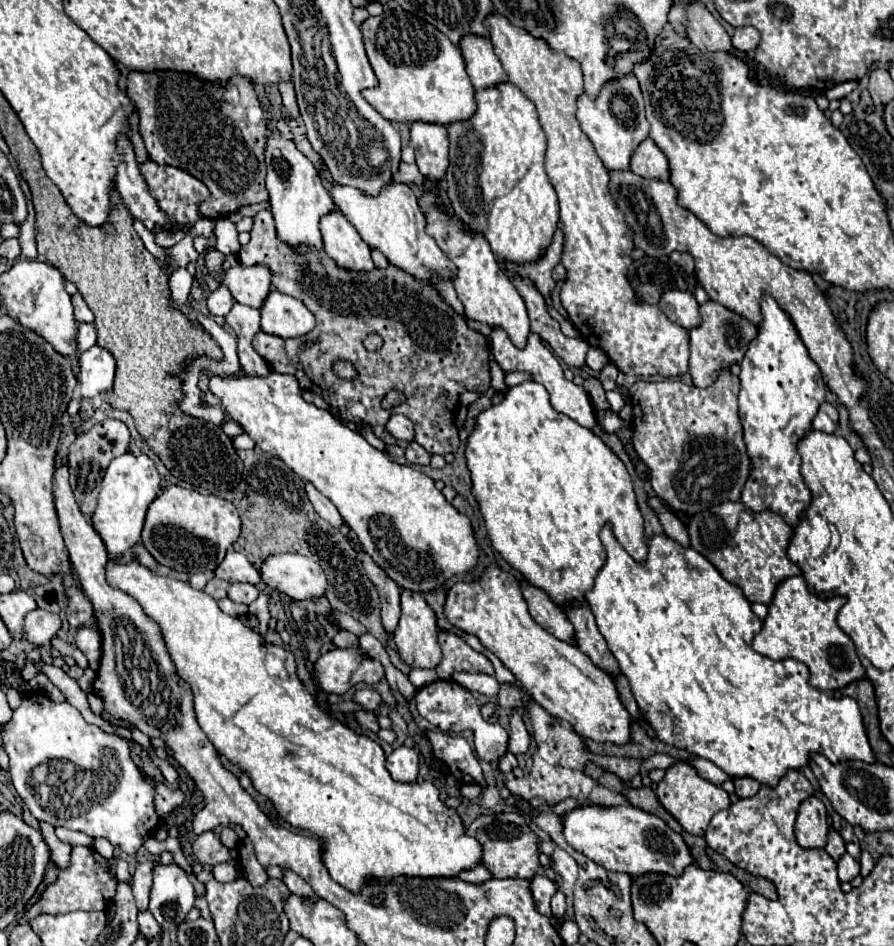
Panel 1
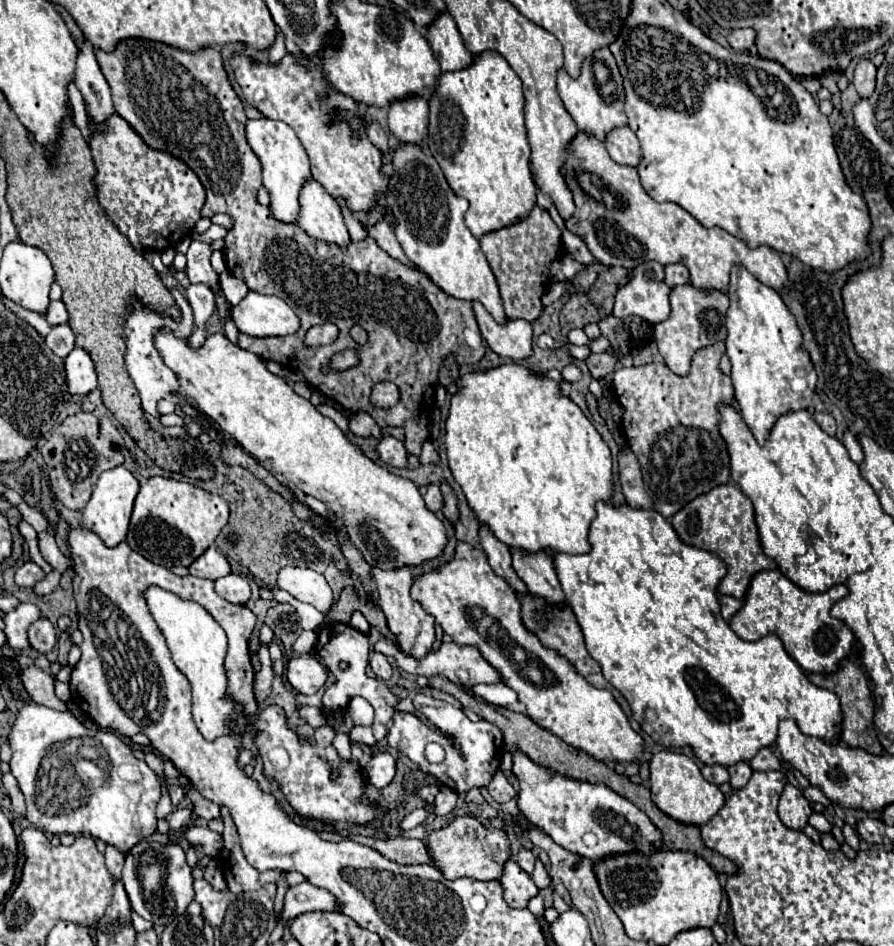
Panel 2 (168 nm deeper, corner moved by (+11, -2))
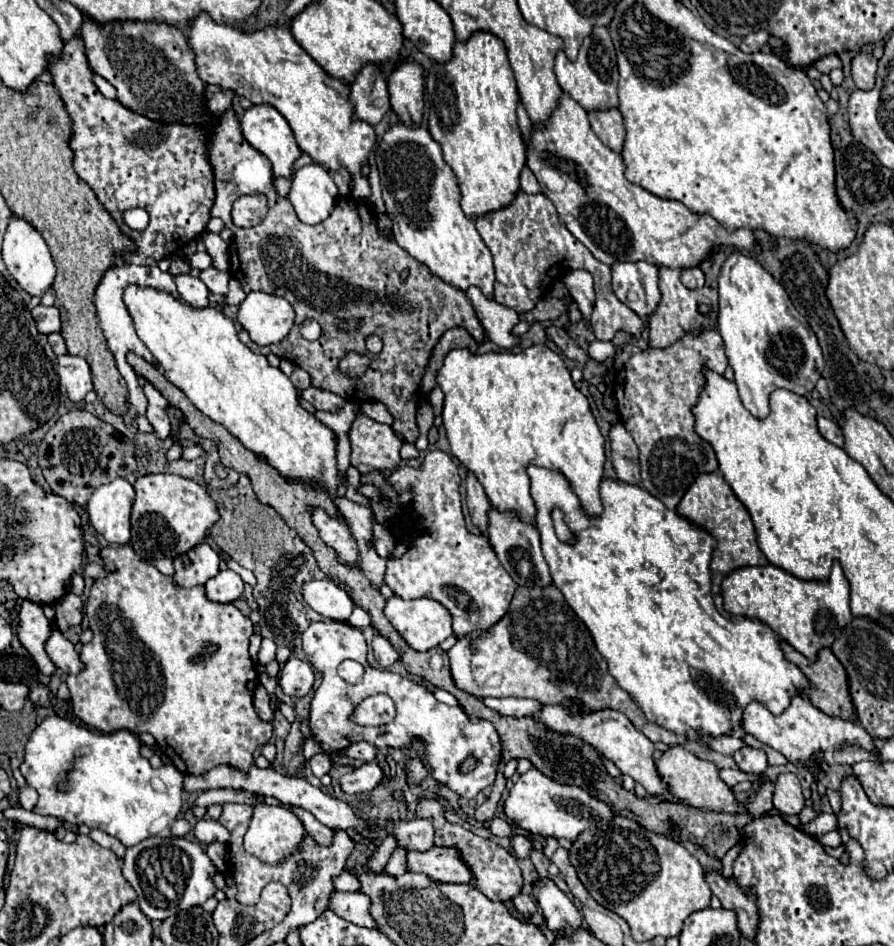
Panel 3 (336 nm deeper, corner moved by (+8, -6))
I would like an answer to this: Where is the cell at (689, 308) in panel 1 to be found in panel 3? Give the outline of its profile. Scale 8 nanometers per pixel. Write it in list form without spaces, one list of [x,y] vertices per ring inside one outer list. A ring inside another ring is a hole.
[[[636,261],[614,263],[610,269],[616,297],[636,315],[650,315],[660,301],[658,267],[646,261]]]

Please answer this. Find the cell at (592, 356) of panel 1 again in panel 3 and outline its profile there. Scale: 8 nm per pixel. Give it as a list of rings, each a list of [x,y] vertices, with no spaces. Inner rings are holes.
[[[584,269],[572,271],[564,277],[564,285],[568,287],[572,299],[580,305],[584,321],[588,321],[588,317],[592,313],[592,307],[594,307],[594,301],[596,301],[594,287],[592,287],[592,275]]]

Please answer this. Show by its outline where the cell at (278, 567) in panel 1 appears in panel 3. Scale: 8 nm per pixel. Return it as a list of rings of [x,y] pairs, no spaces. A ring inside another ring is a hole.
[[[330,579],[304,583],[302,597],[316,613],[334,621],[346,621],[356,607],[350,593]]]

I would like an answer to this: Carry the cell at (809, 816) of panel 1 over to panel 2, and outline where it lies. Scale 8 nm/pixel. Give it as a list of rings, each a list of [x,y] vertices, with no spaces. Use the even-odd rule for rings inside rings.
[[[791,783],[785,785],[781,799],[779,799],[779,819],[783,821],[785,827],[795,829],[795,831],[803,831],[809,823],[811,817],[811,805],[809,801],[803,797],[801,789],[793,787]]]

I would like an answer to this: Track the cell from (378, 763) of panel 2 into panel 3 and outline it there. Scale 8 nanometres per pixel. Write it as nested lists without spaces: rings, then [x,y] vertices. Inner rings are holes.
[[[364,763],[338,779],[344,793],[362,793],[374,789],[382,781],[382,769],[376,763]]]

